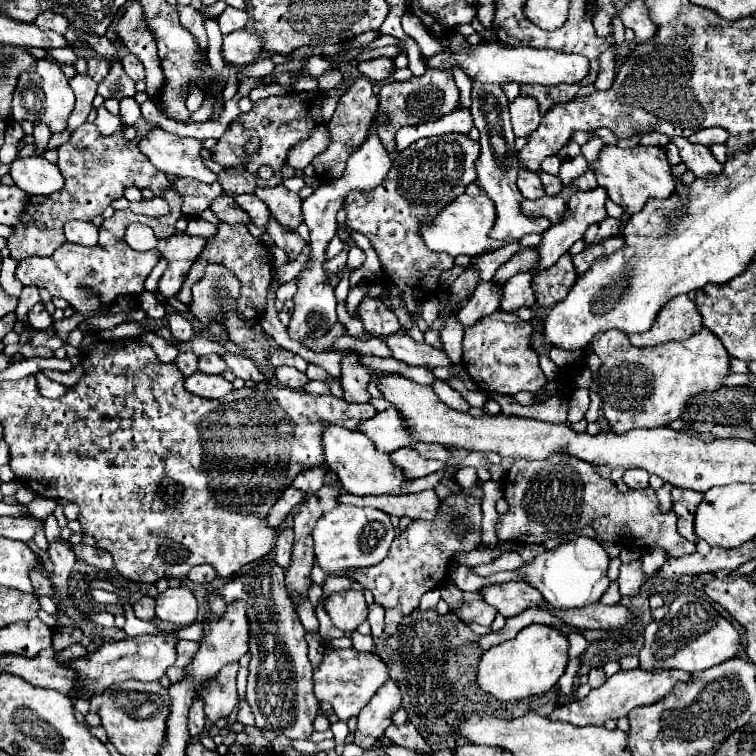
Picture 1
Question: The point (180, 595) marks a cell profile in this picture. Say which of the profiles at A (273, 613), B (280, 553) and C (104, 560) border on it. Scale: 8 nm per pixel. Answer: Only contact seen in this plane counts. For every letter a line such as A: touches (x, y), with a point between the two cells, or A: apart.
A: apart
B: apart
C: apart

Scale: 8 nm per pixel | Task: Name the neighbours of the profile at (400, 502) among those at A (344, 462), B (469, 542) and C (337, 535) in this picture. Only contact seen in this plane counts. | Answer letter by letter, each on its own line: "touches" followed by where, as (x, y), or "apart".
A: touches (371, 494)
B: touches (433, 516)
C: touches (367, 506)

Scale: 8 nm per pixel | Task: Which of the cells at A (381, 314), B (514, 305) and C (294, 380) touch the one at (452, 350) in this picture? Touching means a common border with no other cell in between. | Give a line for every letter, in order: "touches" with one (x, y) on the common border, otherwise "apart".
A: apart
B: apart
C: apart

